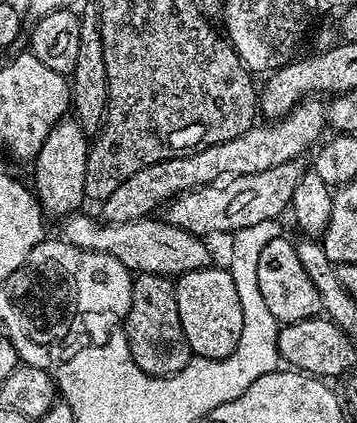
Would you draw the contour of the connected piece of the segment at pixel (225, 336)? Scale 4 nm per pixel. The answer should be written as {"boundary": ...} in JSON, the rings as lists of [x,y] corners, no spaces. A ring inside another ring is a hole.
{"boundary":[[[210,264],[204,270],[192,270],[180,275],[175,282],[177,299],[179,300],[179,320],[183,320],[183,332],[187,336],[189,349],[198,358],[226,358],[227,356],[231,356],[231,352],[235,352],[235,344],[239,344],[239,332],[243,332],[243,304],[239,300],[239,291],[235,288],[235,280],[231,280],[228,269],[221,268],[221,270],[216,270],[215,266]]]}

